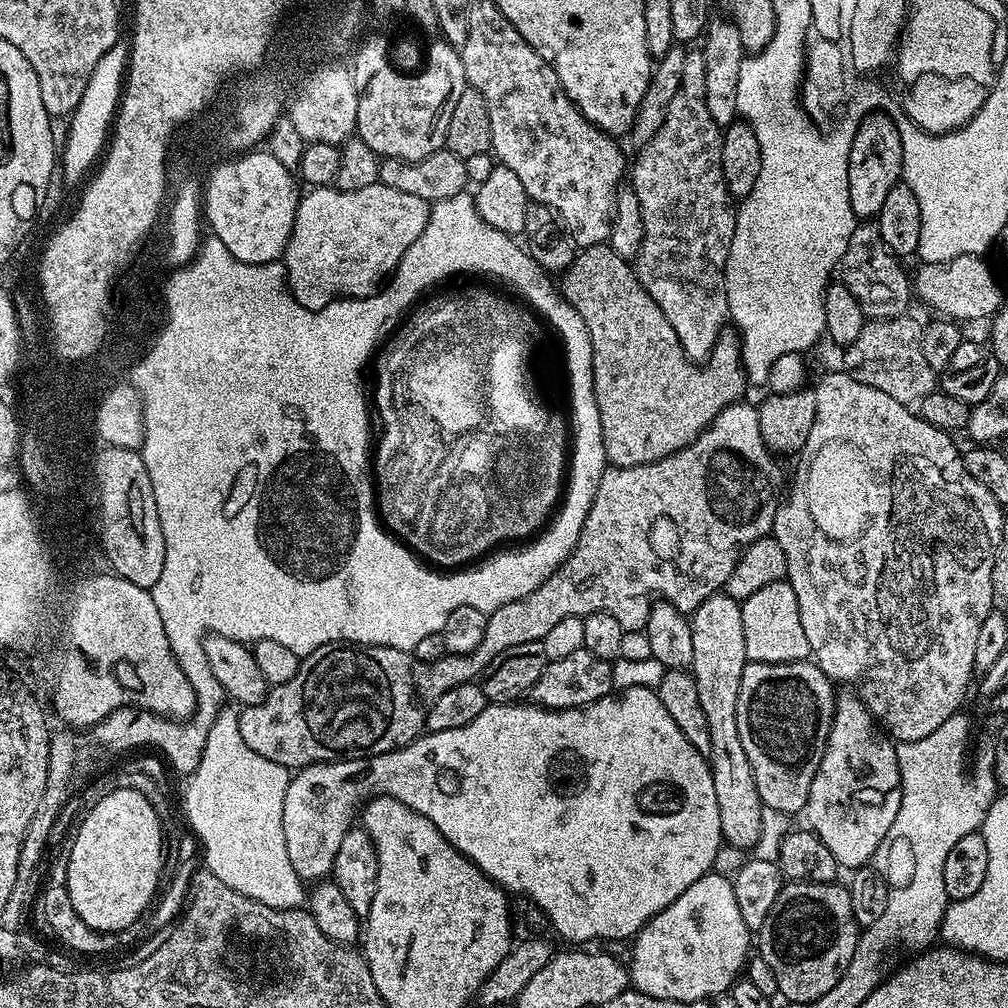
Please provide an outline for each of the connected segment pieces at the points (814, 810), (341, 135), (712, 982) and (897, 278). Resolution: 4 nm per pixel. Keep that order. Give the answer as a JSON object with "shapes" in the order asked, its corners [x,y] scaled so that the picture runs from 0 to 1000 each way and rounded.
{"shapes":[[[[830,689],[829,707],[825,710],[823,728],[812,768],[804,776],[804,792],[800,803],[801,820],[810,826],[810,830],[819,835],[823,847],[833,856],[834,862],[848,863],[858,860],[868,850],[879,823],[883,823],[887,812],[891,812],[891,800],[895,796],[893,783],[893,765],[889,751],[889,738],[875,725],[865,713],[865,707],[848,689]]],[[[318,63],[313,70],[302,76],[289,100],[288,117],[292,121],[292,129],[300,133],[303,143],[323,141],[337,145],[352,132],[357,93],[348,70],[337,63],[340,63]]],[[[707,863],[702,868],[692,871],[688,879],[685,879],[661,903],[648,909],[634,925],[627,937],[627,956],[625,955],[625,976],[628,981],[645,990],[672,992],[673,994],[688,994],[717,988],[731,972],[735,971],[744,951],[742,939],[747,939],[747,926],[736,915],[736,907],[732,904],[732,895],[728,892],[728,879],[720,868],[713,869]]],[[[869,220],[850,221],[849,227],[843,232],[843,240],[839,244],[839,252],[831,263],[835,280],[851,296],[858,314],[870,317],[886,317],[889,313],[898,313],[902,308],[901,301],[907,298],[907,286],[903,274],[897,271],[892,257],[882,250],[875,240],[873,223]]]]}

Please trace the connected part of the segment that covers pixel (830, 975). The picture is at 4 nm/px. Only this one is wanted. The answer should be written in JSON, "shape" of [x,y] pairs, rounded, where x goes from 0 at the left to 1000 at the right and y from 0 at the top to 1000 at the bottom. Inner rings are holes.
{"shape":[[[797,875],[779,876],[777,885],[772,887],[770,899],[764,903],[762,908],[762,916],[756,918],[752,922],[752,940],[754,937],[753,947],[762,953],[764,962],[768,962],[768,970],[772,970],[772,985],[775,989],[779,988],[782,992],[787,992],[790,998],[796,998],[800,994],[808,994],[812,990],[815,990],[815,986],[819,986],[831,974],[831,970],[835,970],[835,966],[839,966],[839,958],[843,954],[843,950],[847,950],[849,945],[849,934],[851,932],[851,918],[847,911],[847,903],[841,899],[840,884],[832,881],[832,876],[824,877],[799,877]]]}

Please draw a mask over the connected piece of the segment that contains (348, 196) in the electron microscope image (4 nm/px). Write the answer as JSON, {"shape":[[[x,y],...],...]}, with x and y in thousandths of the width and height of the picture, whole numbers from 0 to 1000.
{"shape":[[[376,181],[362,185],[359,188],[339,188],[332,185],[311,186],[298,194],[290,231],[280,255],[286,289],[301,306],[309,310],[319,308],[338,296],[373,293],[379,282],[377,277],[392,268],[405,245],[415,240],[419,228],[425,223],[426,205],[426,199]]]}

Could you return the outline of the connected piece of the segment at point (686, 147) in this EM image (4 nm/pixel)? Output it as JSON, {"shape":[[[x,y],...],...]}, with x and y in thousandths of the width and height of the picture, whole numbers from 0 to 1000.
{"shape":[[[682,51],[677,68],[677,79],[673,81],[673,93],[669,93],[661,109],[661,121],[643,143],[634,148],[635,156],[625,167],[625,186],[633,192],[633,204],[637,212],[639,235],[635,251],[629,255],[631,274],[637,280],[641,292],[653,300],[661,319],[669,323],[677,347],[688,359],[697,359],[708,347],[710,337],[723,320],[718,261],[724,252],[724,240],[728,236],[731,207],[726,206],[728,195],[718,180],[716,169],[715,124],[708,121],[700,105],[700,62],[697,51]]]}

